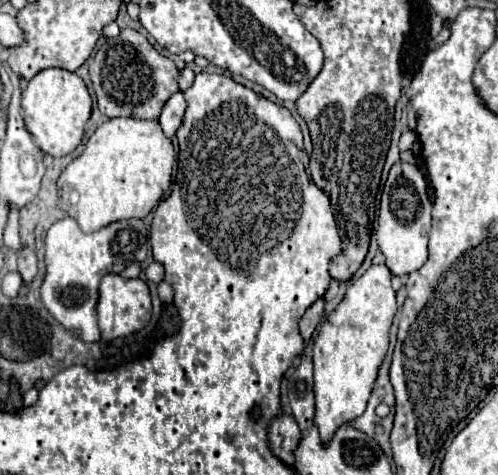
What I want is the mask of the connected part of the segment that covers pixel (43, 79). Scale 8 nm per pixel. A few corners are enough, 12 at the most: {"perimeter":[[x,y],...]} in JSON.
{"perimeter":[[62,68],[22,92],[36,146],[62,158],[80,146],[92,98]]}

